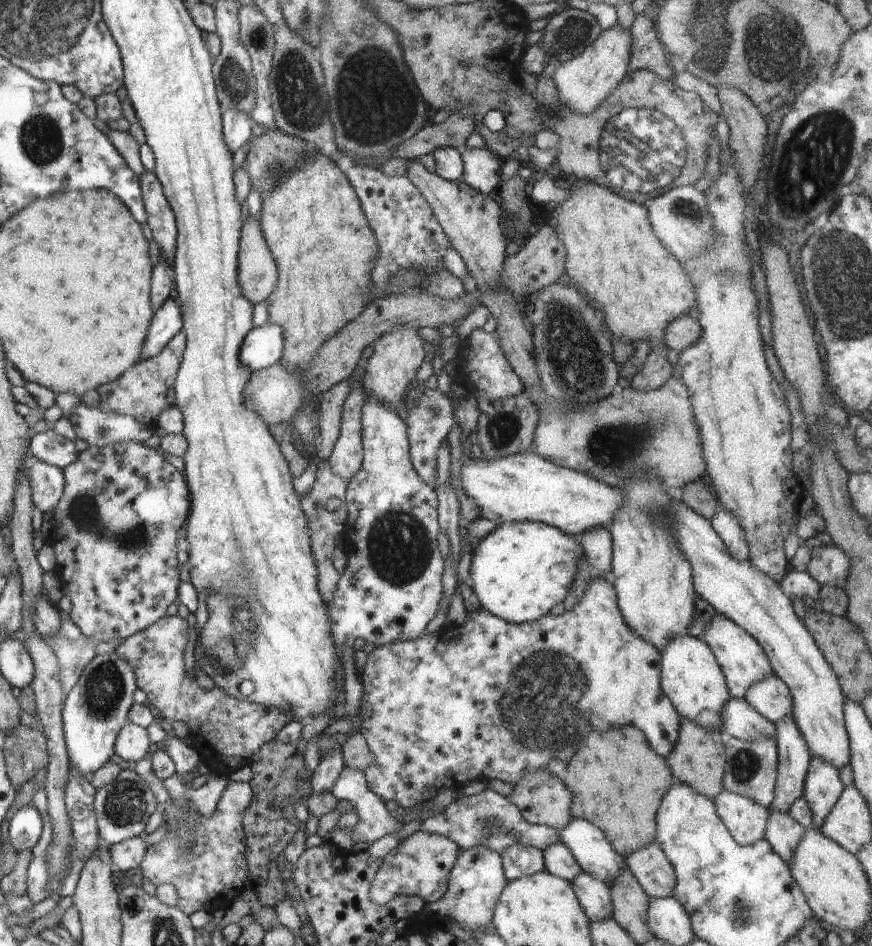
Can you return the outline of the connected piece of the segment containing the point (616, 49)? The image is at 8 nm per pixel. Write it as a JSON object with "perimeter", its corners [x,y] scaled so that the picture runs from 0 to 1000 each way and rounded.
{"perimeter":[[[708,25],[700,32],[689,32],[683,44],[675,47],[667,57],[658,59],[651,66],[642,63],[634,81],[641,107],[667,123],[681,121],[721,76],[722,47],[725,47],[722,33]]]}

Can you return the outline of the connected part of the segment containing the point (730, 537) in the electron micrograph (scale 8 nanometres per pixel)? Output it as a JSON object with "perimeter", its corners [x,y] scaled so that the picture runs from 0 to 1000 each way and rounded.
{"perimeter":[[[828,536],[823,538],[823,541],[817,545],[814,551],[817,558],[826,567],[826,571],[833,576],[833,581],[837,585],[837,588],[842,589],[842,592],[856,594],[859,591],[858,573],[856,573],[856,563],[846,550],[833,541]]]}

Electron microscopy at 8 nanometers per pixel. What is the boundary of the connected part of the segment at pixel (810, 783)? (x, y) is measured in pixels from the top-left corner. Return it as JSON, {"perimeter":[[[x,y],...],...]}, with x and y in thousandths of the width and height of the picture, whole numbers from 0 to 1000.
{"perimeter":[[[938,799],[929,800],[921,842],[929,851],[933,875],[942,877],[943,869],[947,867],[950,859],[954,858],[968,832],[963,826],[963,817],[954,808],[940,803]]]}

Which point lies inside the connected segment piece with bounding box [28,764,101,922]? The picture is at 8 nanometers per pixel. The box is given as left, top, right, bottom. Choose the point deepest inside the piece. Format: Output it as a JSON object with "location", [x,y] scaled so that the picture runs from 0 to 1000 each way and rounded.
{"location":[91,839]}

